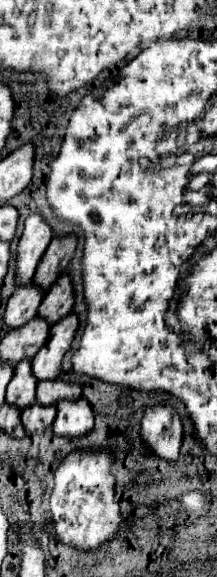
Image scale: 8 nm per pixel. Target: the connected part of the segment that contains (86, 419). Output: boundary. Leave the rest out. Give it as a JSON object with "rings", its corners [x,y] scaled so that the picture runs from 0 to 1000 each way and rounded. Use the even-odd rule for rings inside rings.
{"rings":[[[396,690],[276,693],[258,707],[267,707],[267,718],[240,735],[240,745],[258,756],[350,759],[350,756],[396,756],[424,745],[433,714]]]}

